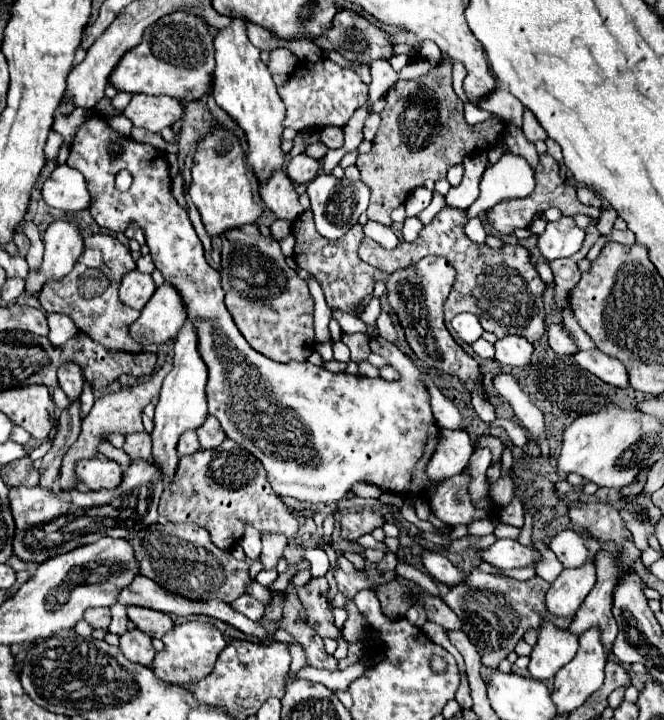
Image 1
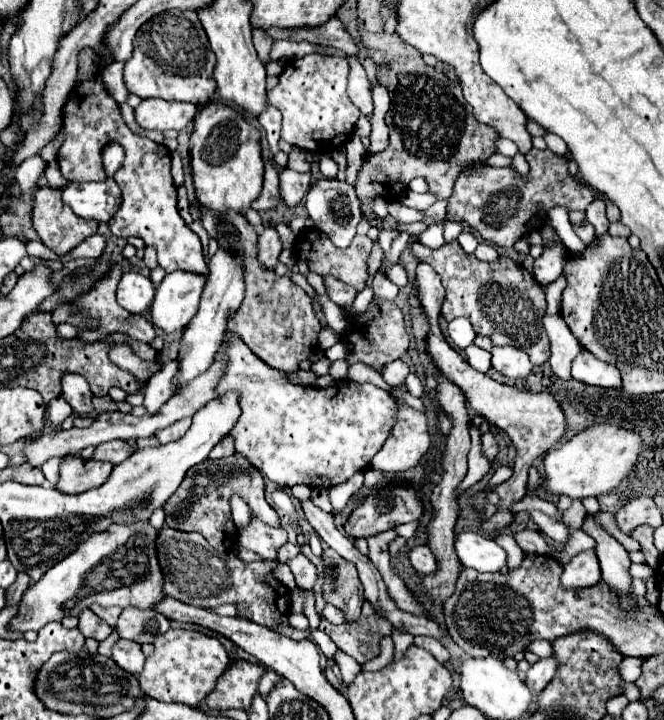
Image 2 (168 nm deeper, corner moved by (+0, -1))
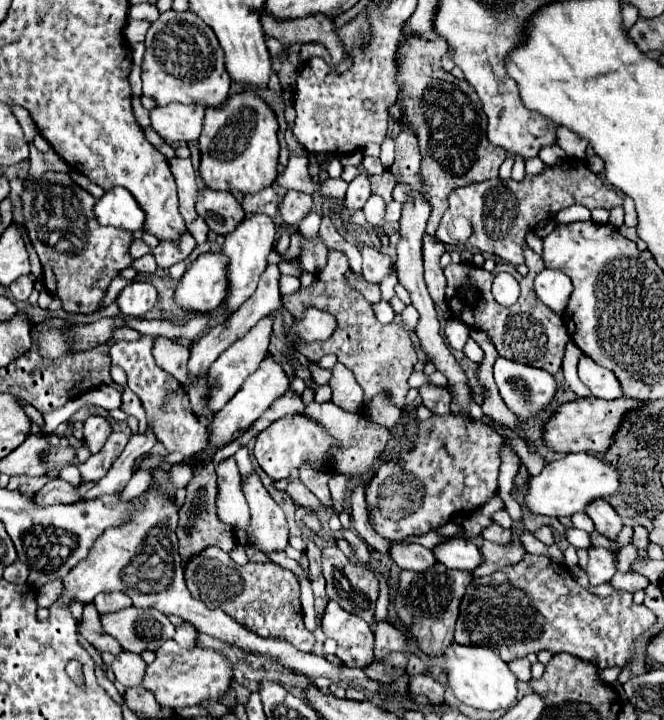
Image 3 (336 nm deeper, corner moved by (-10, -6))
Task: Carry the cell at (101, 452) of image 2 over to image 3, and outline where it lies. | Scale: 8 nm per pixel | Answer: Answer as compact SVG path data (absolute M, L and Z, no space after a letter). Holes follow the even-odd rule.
M112 432L108 442L102 446L102 450L98 454L92 454L78 470L82 474L82 482L98 482L100 478L104 478L104 474L108 474L108 470L112 468L112 464L116 462L116 458L122 454L122 450L126 448L130 436L124 432Z

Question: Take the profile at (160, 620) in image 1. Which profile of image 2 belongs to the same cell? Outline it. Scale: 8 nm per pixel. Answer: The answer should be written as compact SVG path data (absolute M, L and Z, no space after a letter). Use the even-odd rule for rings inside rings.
M126 607L116 625L114 631L122 637L122 639L130 639L136 643L152 643L156 635L162 635L170 629L170 621L158 613L158 611L142 611L142 609L134 609L134 607Z

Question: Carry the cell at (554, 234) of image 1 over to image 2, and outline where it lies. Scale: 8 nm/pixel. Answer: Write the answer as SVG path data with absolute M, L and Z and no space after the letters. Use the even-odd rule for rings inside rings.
M554 245L550 249L544 249L544 253L534 261L532 273L534 273L534 279L538 281L538 285L548 287L562 275L562 253L564 253L564 247Z

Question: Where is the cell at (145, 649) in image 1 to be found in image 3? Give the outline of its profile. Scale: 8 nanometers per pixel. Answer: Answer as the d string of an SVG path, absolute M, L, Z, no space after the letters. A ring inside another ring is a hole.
M122 650L116 660L112 662L112 672L116 676L116 680L120 684L124 684L126 688L130 686L140 686L144 672L146 672L146 662L142 660L140 654L132 654Z

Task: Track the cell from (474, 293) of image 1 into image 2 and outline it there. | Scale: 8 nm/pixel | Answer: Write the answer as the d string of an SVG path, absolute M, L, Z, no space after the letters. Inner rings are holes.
M458 241L436 251L414 243L412 253L418 261L432 265L442 277L442 285L446 289L442 317L446 321L466 317L470 319L478 335L490 337L494 345L512 345L516 349L522 349L524 353L528 353L534 365L542 365L550 359L550 343L542 325L542 317L546 315L544 291L526 269L518 267L508 257L502 257L494 263L478 261L474 255L464 253Z

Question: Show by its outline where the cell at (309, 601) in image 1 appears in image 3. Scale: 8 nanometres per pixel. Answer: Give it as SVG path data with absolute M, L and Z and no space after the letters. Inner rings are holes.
M390 652L384 660L372 660L368 666L364 666L364 674L378 682L392 682L404 674L404 668L406 656L402 652Z

